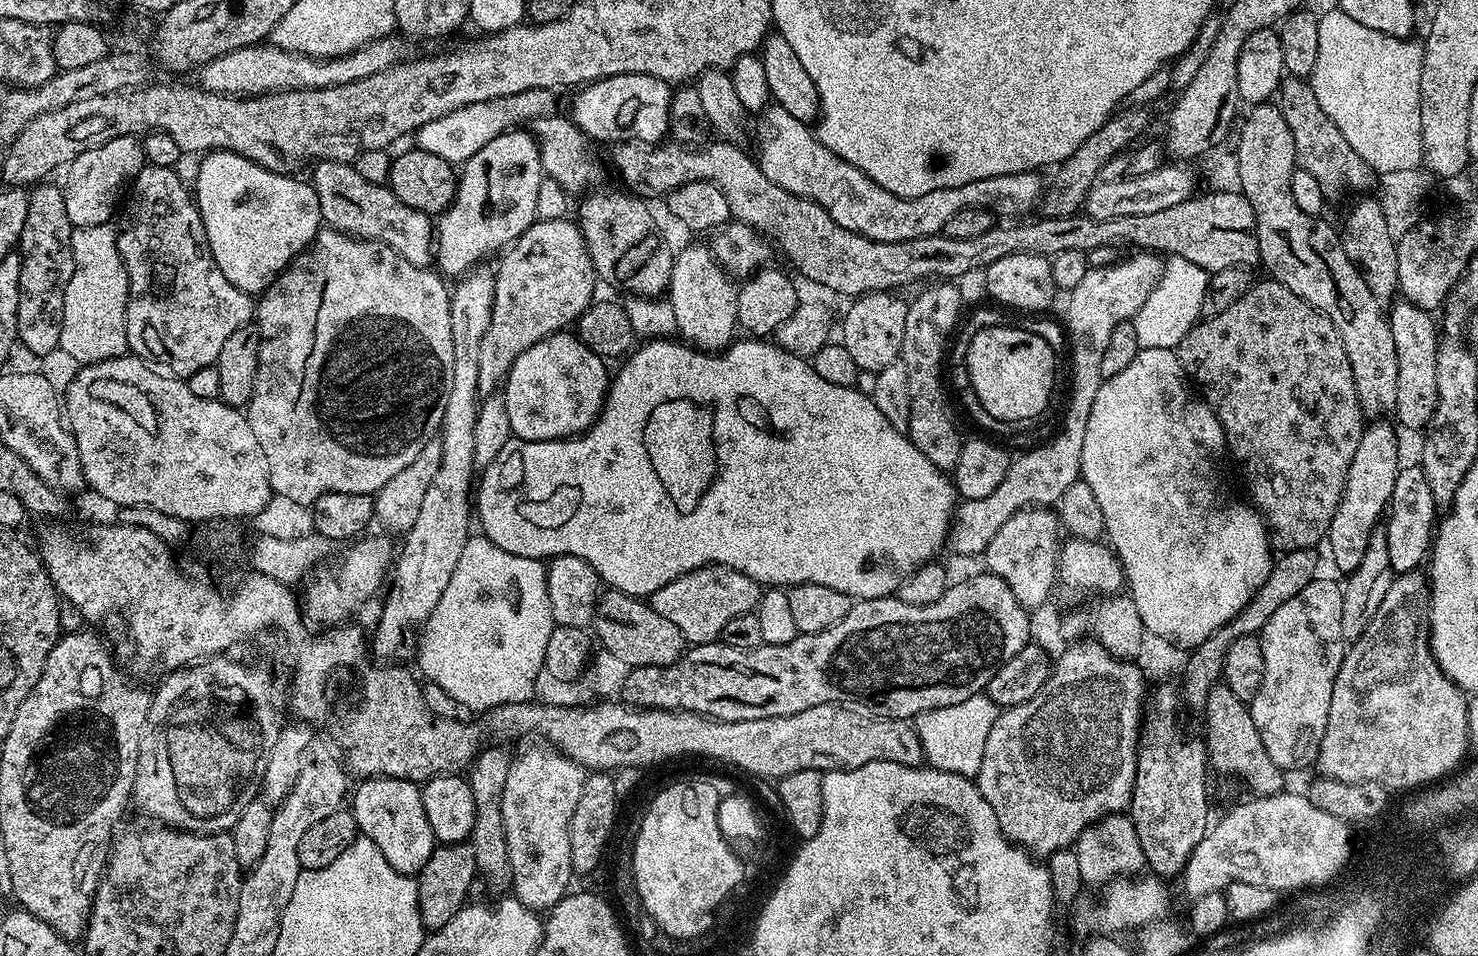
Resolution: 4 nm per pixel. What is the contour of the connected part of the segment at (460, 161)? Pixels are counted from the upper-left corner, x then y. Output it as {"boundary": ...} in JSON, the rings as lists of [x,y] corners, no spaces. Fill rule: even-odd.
{"boundary":[[[531,88],[522,90],[522,94],[510,94],[486,102],[467,104],[442,118],[434,118],[434,122],[426,122],[426,126],[416,129],[415,147],[430,154],[438,154],[438,158],[446,158],[446,162],[450,165],[463,166],[478,150],[482,150],[488,142],[494,141],[494,138],[498,138],[504,132],[510,132],[517,126],[527,125],[543,116],[553,115],[557,111],[556,104],[548,100],[548,96],[550,96],[549,89]]]}

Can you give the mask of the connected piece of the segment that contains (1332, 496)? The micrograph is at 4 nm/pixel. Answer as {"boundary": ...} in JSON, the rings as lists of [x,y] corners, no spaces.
{"boundary":[[[1264,278],[1261,284],[1260,281],[1253,283],[1252,288],[1246,290],[1246,294],[1242,294],[1242,298],[1234,302],[1234,306],[1222,310],[1222,314],[1209,316],[1197,322],[1186,334],[1186,338],[1182,338],[1178,355],[1184,367],[1184,375],[1195,385],[1199,395],[1220,420],[1227,451],[1230,456],[1232,452],[1233,458],[1240,463],[1240,468],[1248,479],[1247,495],[1256,511],[1264,517],[1264,523],[1268,525],[1271,535],[1275,539],[1277,536],[1285,544],[1283,547],[1288,550],[1319,545],[1319,540],[1321,543],[1327,537],[1328,527],[1334,518],[1334,510],[1338,510],[1338,502],[1346,486],[1346,474],[1350,470],[1350,462],[1354,462],[1354,450],[1358,450],[1358,438],[1362,438],[1366,427],[1366,417],[1360,408],[1354,386],[1354,374],[1350,370],[1350,358],[1346,354],[1346,346],[1342,346],[1342,338],[1334,322],[1330,322],[1326,314],[1322,314],[1317,308],[1298,298],[1298,294],[1294,294],[1277,280]]]}

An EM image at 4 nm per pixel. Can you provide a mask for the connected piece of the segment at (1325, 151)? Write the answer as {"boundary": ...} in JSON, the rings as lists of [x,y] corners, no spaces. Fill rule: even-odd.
{"boundary":[[[1285,77],[1278,89],[1278,107],[1293,135],[1296,167],[1306,170],[1317,179],[1326,200],[1342,195],[1347,188],[1360,192],[1375,187],[1377,173],[1369,166],[1367,160],[1355,153],[1338,126],[1322,110],[1307,79]]]}

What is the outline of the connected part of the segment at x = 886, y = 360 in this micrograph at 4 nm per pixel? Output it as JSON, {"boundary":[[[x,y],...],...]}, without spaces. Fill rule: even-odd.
{"boundary":[[[870,292],[855,297],[844,316],[842,342],[854,357],[861,373],[875,374],[900,359],[902,338],[906,334],[906,314],[909,301],[899,300],[899,295],[889,292]]]}

